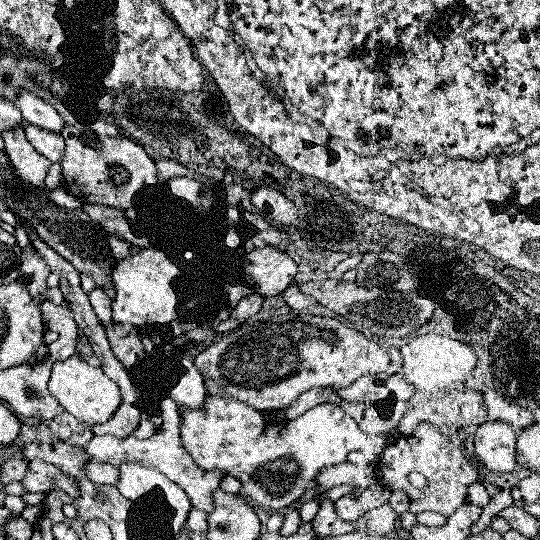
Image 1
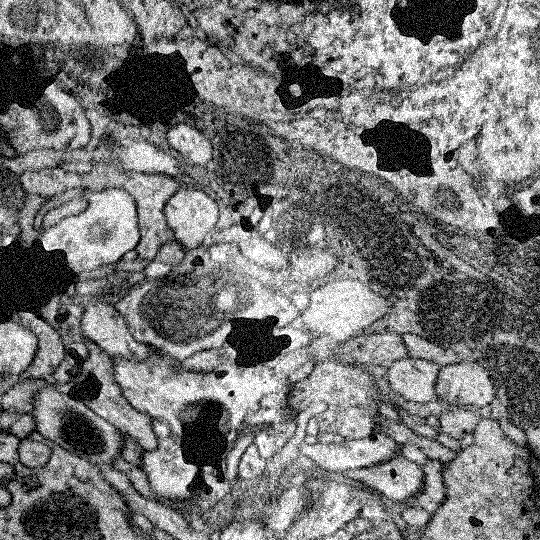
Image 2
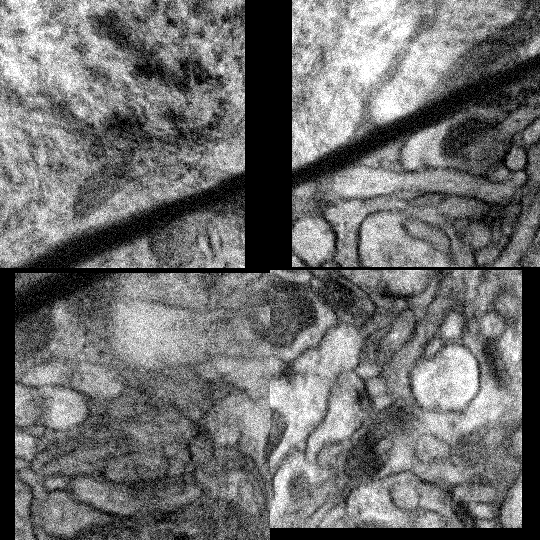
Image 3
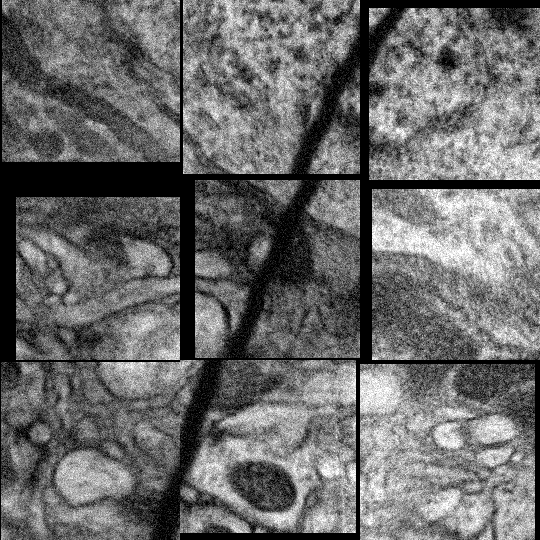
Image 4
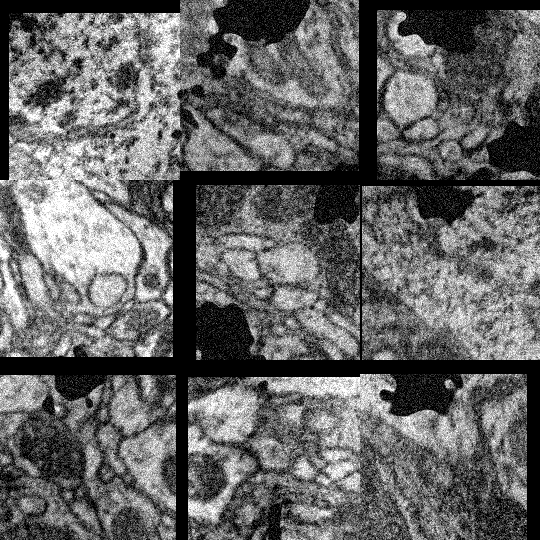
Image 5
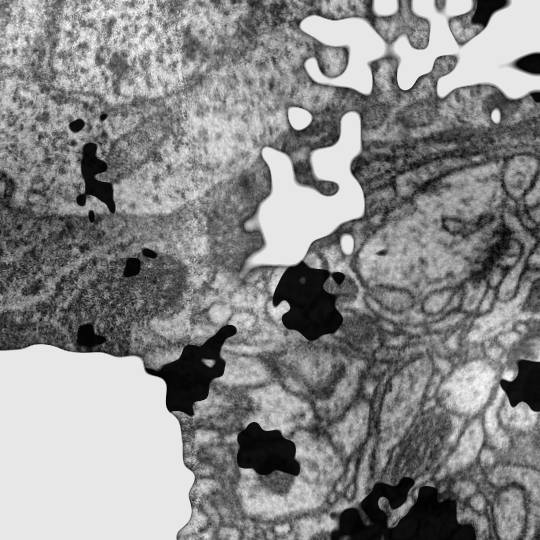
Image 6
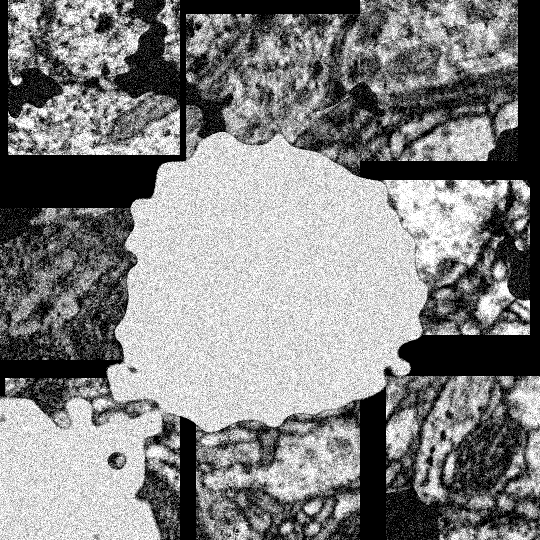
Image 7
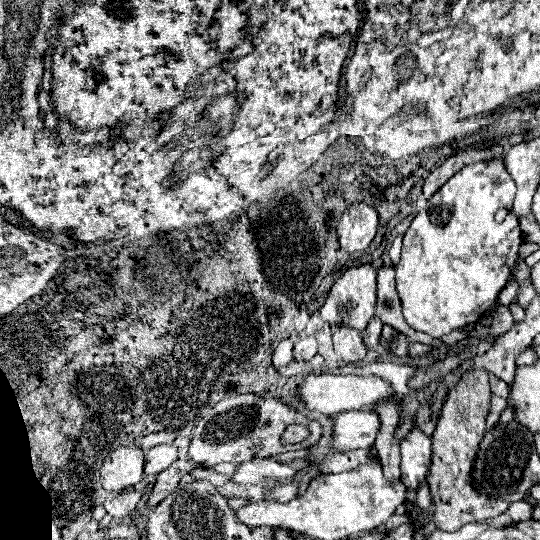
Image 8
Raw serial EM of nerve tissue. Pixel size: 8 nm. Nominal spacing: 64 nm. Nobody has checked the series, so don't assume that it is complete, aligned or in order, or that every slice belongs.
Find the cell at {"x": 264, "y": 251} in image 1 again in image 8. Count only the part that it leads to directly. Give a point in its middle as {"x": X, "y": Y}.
{"x": 355, "y": 297}

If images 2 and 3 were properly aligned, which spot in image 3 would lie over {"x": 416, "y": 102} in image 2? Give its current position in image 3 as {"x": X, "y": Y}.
{"x": 74, "y": 149}

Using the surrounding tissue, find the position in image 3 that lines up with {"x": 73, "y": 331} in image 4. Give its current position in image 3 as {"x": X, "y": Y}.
{"x": 505, "y": 209}

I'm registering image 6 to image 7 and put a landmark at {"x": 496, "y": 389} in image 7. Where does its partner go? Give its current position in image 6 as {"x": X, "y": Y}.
{"x": 437, "y": 383}

